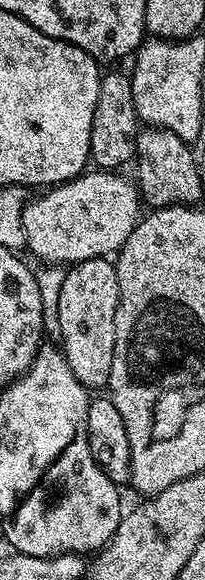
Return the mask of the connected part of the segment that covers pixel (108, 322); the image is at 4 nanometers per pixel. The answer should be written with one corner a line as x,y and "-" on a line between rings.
104,257
75,262
67,270
70,271
58,286
58,330
62,333
60,349
68,360
68,368
72,368
72,376
76,376
87,390
98,392
110,381
112,356
116,352
116,308
120,296
118,267
109,257

